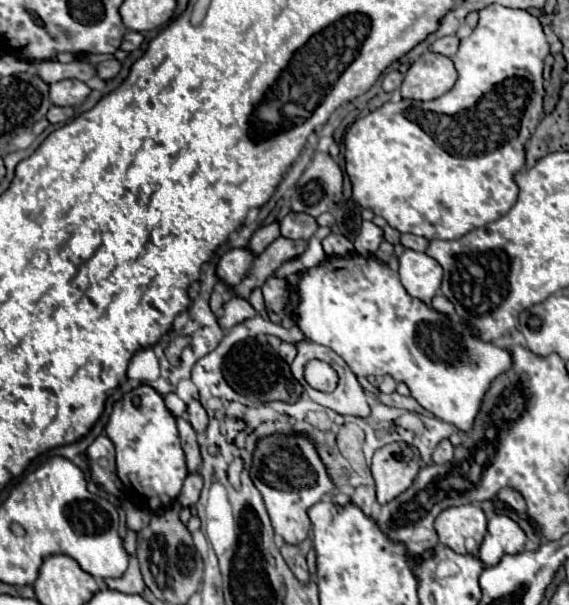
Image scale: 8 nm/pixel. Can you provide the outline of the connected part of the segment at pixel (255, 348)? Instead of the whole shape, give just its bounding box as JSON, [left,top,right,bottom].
[222,337,302,403]

